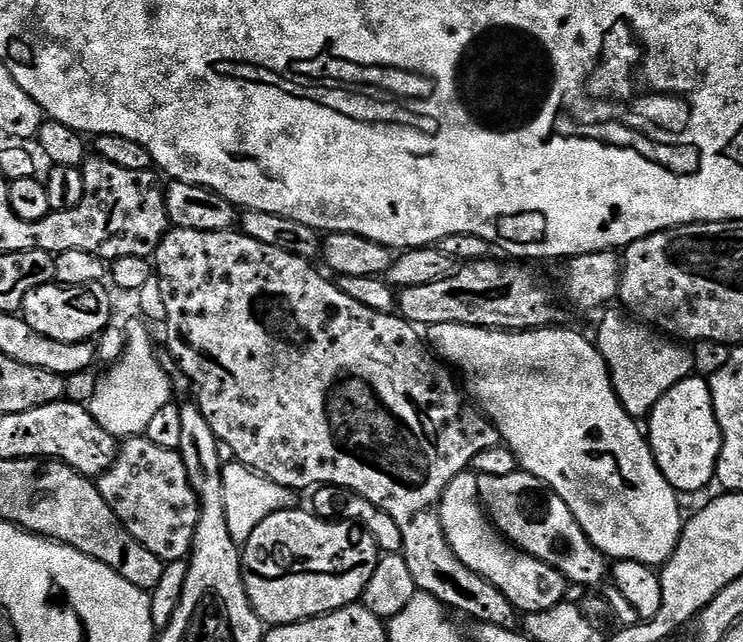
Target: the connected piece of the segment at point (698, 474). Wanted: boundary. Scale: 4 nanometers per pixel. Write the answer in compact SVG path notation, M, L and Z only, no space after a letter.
M695 374L688 375L684 380L678 382L673 386L670 391L665 393L659 402L652 408L651 412L646 417L646 439L648 445L652 448L652 457L656 459L656 465L662 470L662 474L666 478L666 482L670 482L670 486L676 489L677 493L682 492L694 492L697 494L703 493L702 490L709 483L713 483L716 474L716 464L720 461L720 451L722 450L722 434L720 433L720 427L718 426L718 418L716 417L716 411L714 410L714 402L712 401L712 385L705 377Z

